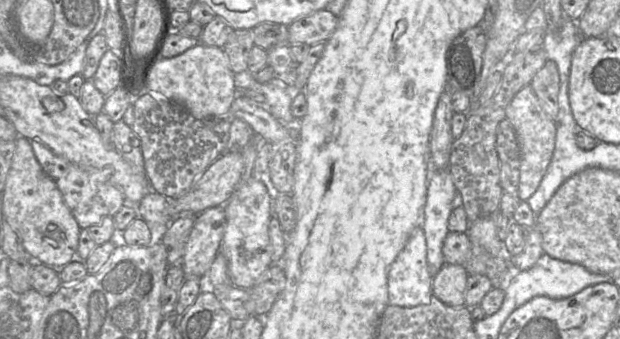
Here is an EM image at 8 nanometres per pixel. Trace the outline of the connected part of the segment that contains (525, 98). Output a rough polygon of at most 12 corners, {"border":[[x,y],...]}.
{"border":[[530,84],[505,115],[520,146],[518,196],[527,201],[551,162],[557,124]]}

